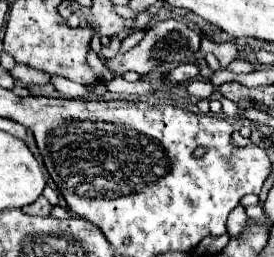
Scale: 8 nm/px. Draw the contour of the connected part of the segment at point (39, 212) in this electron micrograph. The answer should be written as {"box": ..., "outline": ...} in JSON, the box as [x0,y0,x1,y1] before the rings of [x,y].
{"box":[22,196,52,216],"outline":[[[40,196],[36,202],[32,202],[30,206],[24,206],[22,210],[24,210],[26,214],[30,214],[30,216],[50,216],[52,204],[50,204],[44,196]]]}

